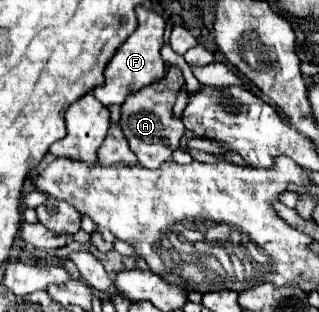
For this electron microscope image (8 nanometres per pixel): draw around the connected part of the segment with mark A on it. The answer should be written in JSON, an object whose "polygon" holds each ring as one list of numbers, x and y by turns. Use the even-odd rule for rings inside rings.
{"polygon":[[171,66,163,82,157,82,155,86,149,86,147,90,139,90,139,94,131,94,131,98,127,98,127,102,123,102,121,106,119,126,129,142,129,148,137,154,139,164,145,168,160,168,163,162,171,160,171,152,181,148,181,138,186,129,182,121,175,119,171,114,181,88,183,88,183,74,177,66]]}

